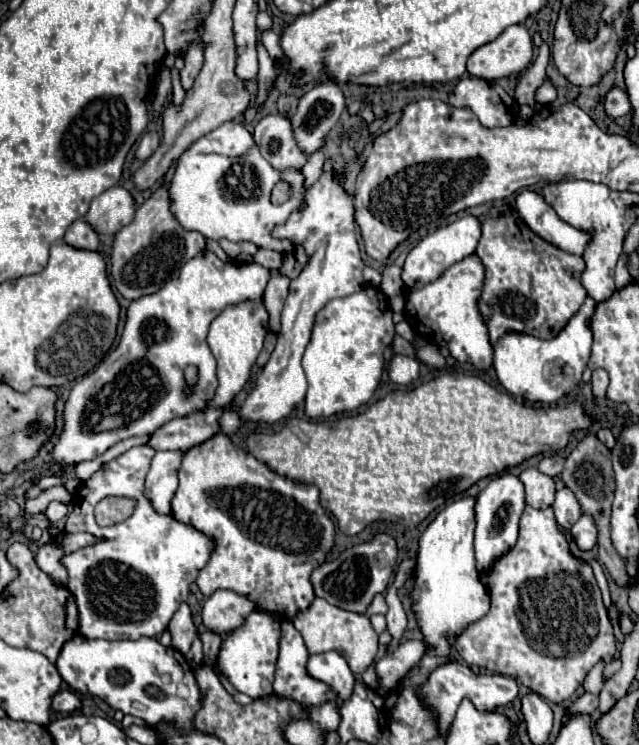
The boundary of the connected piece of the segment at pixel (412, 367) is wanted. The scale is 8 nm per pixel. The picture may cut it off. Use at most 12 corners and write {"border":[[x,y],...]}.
{"border":[[409,356],[391,360],[391,382],[413,382],[419,362]]}

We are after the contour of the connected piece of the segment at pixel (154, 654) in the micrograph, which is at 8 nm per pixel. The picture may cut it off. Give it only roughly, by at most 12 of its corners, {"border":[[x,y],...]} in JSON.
{"border":[[75,634],[55,666],[77,694],[189,728],[195,672],[155,638]]}

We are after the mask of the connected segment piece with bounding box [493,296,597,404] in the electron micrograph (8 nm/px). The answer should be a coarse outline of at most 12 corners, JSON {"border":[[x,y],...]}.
{"border":[[587,296],[551,340],[505,334],[493,346],[503,388],[557,402],[591,352]]}

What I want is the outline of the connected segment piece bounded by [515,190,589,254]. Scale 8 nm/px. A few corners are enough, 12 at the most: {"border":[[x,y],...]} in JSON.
{"border":[[521,192],[519,218],[553,246],[583,254],[589,234],[575,230],[539,198]]}

